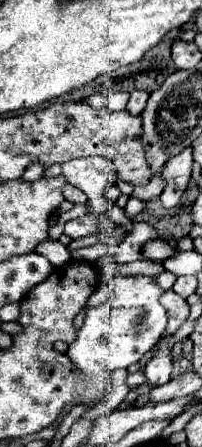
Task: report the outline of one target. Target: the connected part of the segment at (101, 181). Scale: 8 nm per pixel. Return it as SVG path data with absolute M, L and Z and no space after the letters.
M102 157L72 159L66 165L62 165L62 175L72 187L78 187L88 195L88 213L98 217L108 211L110 205L104 199L104 189L116 175L110 161Z

